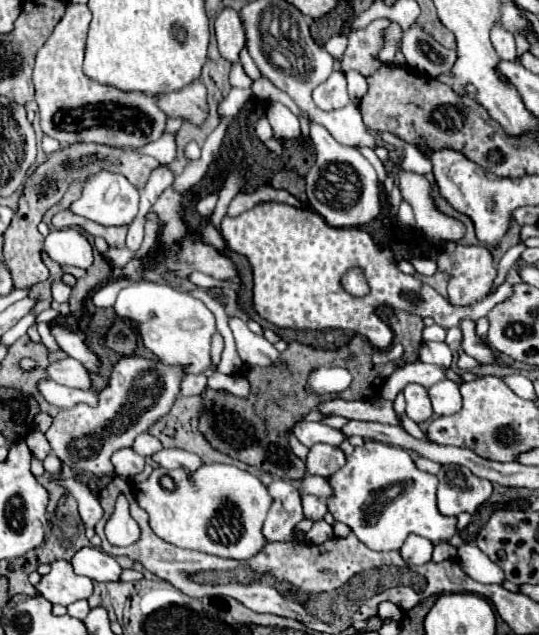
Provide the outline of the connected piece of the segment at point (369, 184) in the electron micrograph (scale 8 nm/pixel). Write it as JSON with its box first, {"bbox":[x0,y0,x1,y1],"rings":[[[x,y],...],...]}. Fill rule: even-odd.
{"bbox":[306,119,382,227],"rings":[[[308,119],[310,139],[316,149],[316,163],[306,175],[306,195],[316,213],[320,213],[332,227],[358,227],[382,211],[382,191],[374,167],[352,147],[340,145],[318,123]]]}

